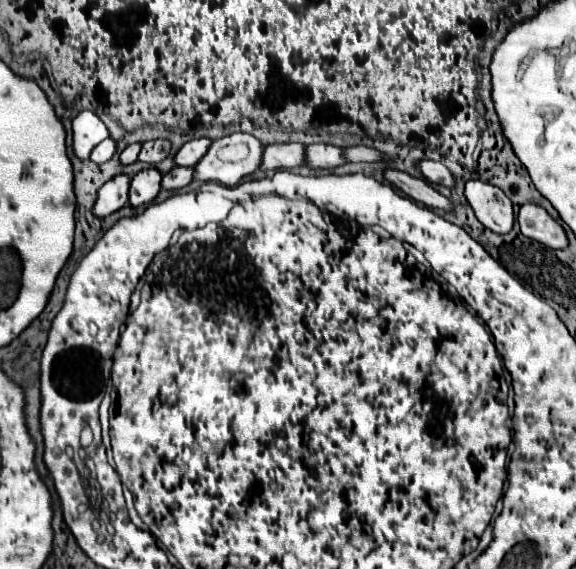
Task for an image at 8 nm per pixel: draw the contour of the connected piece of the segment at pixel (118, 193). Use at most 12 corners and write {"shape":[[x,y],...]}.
{"shape":[[118,174],[98,190],[96,216],[126,206],[130,176]]}

